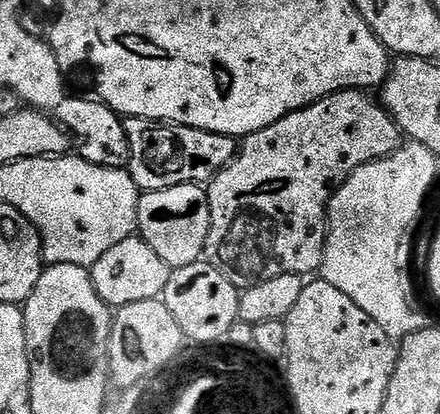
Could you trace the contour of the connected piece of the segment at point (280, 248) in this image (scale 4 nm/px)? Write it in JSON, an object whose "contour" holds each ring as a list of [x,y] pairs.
{"contour":[[[343,89],[341,93],[335,93],[310,107],[294,111],[290,115],[278,119],[278,123],[270,123],[270,127],[243,138],[237,155],[231,164],[227,165],[206,186],[208,202],[210,203],[210,235],[206,239],[203,260],[213,265],[218,271],[222,271],[222,275],[226,275],[226,279],[230,279],[230,283],[234,283],[234,287],[241,291],[250,287],[258,287],[258,283],[267,283],[269,279],[275,279],[278,275],[290,275],[291,273],[315,274],[320,268],[324,258],[324,248],[328,242],[328,200],[332,198],[334,186],[343,182],[344,178],[350,176],[358,167],[398,152],[401,144],[402,134],[400,128],[396,126],[394,118],[385,111],[383,104],[375,96],[359,89]]]}

